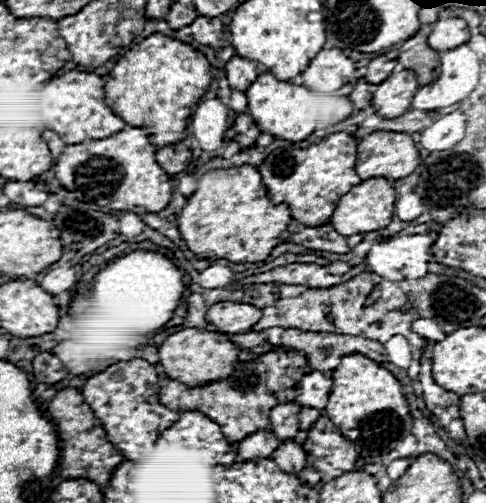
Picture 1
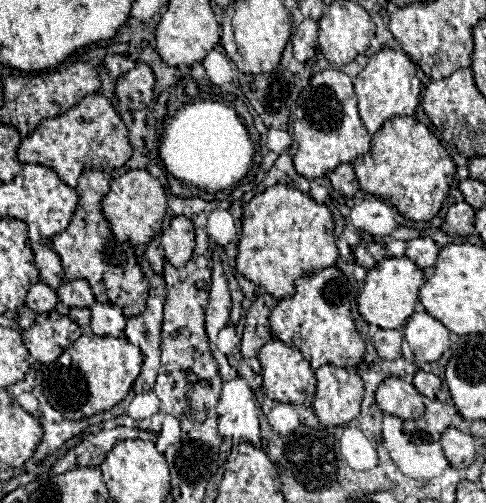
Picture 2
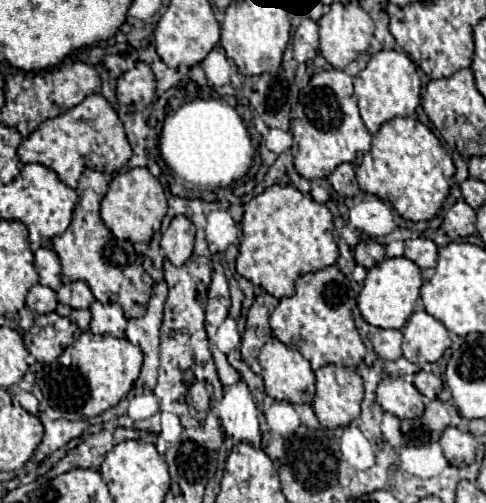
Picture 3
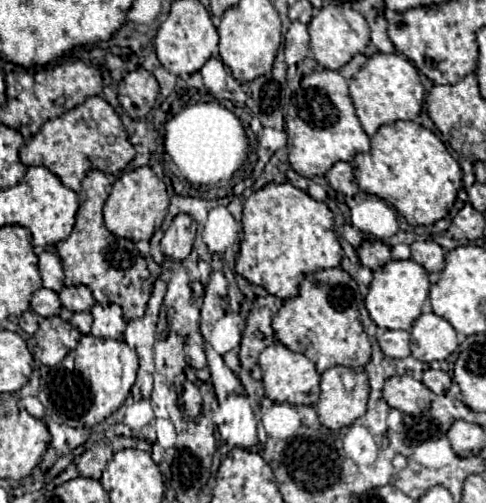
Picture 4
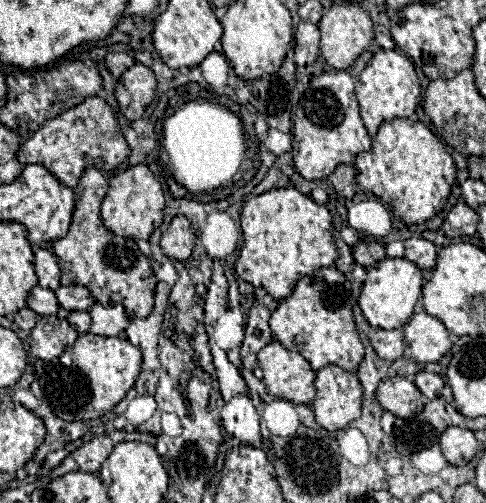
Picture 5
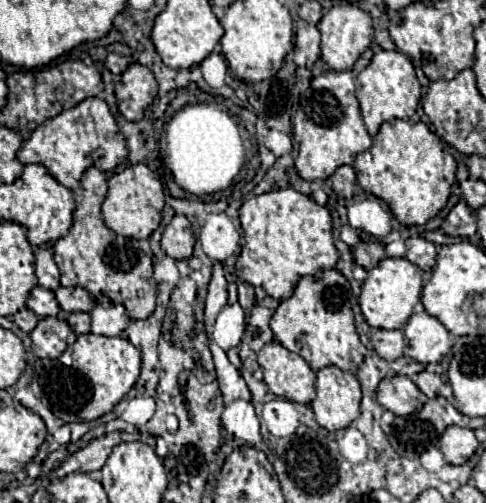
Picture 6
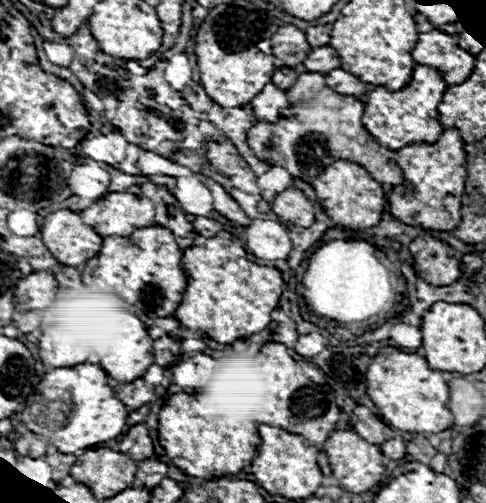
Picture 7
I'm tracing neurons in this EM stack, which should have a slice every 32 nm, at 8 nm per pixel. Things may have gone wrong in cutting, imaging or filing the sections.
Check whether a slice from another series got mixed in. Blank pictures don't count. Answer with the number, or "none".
none

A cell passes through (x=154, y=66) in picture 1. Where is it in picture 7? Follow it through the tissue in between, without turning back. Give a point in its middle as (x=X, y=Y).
(x=206, y=435)

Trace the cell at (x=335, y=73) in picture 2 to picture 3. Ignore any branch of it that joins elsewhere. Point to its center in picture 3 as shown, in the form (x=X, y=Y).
(x=328, y=129)

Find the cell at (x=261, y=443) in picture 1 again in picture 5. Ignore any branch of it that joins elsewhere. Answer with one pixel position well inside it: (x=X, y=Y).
(x=46, y=265)

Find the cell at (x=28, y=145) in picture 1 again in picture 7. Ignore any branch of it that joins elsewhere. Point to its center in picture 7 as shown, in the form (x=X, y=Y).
(x=355, y=464)

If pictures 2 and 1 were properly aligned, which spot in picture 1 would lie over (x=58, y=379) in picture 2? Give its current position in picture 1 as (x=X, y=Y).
(x=372, y=440)

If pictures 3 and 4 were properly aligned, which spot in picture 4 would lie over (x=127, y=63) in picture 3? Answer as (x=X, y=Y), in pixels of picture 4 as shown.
(x=128, y=67)

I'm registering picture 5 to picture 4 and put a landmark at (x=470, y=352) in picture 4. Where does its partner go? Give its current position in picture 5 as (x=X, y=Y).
(x=462, y=354)

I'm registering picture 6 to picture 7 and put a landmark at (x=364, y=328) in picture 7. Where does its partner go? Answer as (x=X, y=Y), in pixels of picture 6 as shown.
(x=232, y=109)

